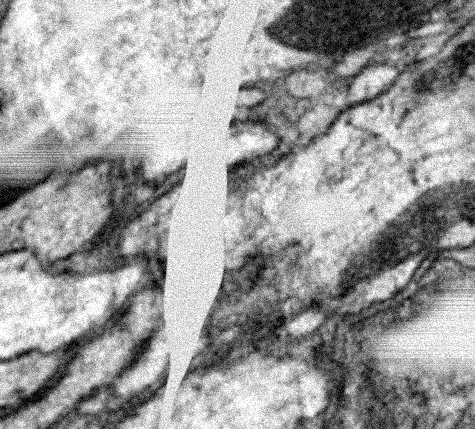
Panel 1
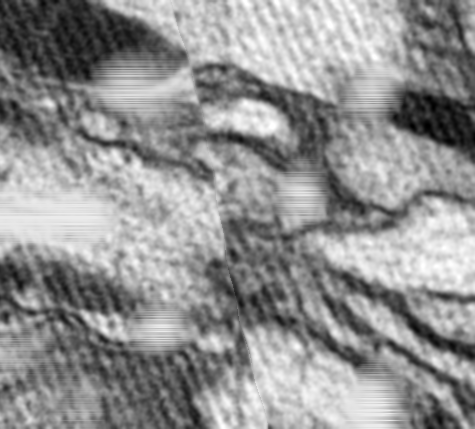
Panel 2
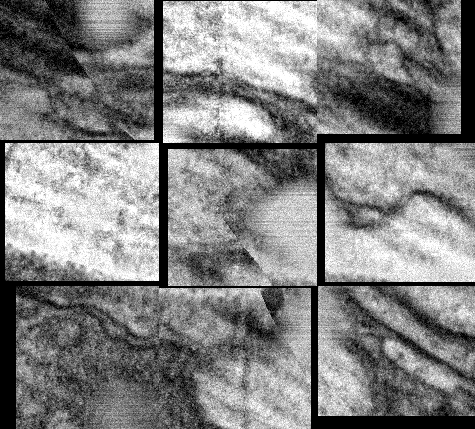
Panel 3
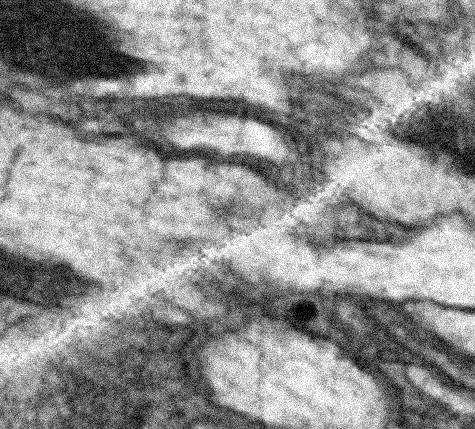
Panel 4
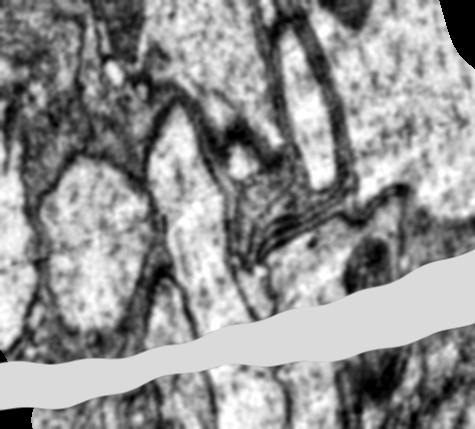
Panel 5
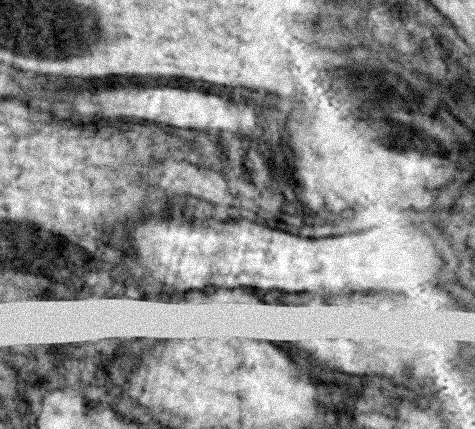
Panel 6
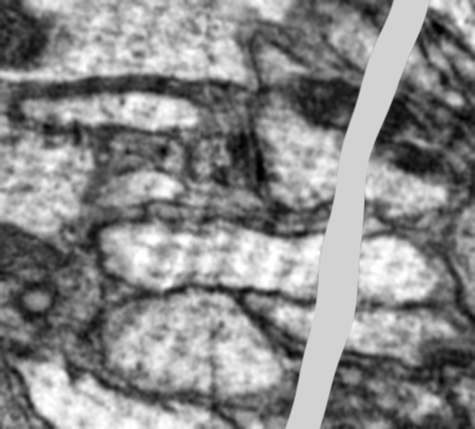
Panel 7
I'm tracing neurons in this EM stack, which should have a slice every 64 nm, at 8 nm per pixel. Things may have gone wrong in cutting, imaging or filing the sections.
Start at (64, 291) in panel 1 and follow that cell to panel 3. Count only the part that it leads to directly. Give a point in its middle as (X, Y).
(425, 245)

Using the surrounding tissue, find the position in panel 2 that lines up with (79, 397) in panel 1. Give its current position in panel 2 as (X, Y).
(404, 350)

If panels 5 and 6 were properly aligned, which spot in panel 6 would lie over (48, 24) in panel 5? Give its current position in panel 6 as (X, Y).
(36, 365)

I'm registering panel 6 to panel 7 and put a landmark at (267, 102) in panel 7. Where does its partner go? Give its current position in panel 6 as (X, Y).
(298, 105)

